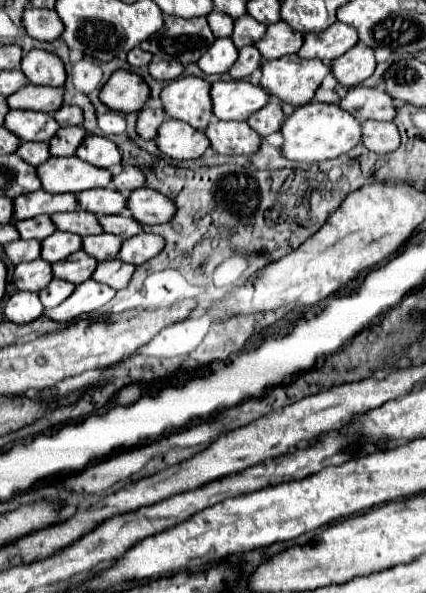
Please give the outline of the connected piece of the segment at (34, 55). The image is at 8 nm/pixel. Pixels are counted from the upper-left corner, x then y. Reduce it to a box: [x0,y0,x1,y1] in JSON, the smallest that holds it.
[22,50,66,86]

